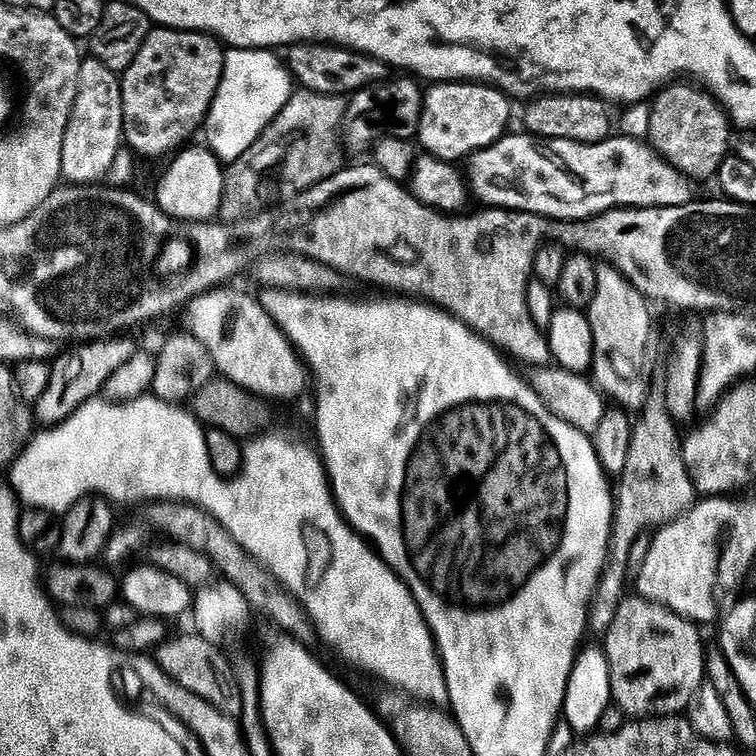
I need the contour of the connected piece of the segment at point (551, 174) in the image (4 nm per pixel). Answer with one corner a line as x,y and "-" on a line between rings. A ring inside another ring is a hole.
505,134
500,140
496,140
485,148
478,149
467,157
468,172
466,171
466,180
470,185
470,192
473,197
477,196
481,200
481,205
491,206
496,210
507,210
509,212
527,212
530,216
539,216
547,218
552,222
560,222
560,198
576,198
576,174
572,176
572,170
576,172
576,162
572,162
572,152
568,148
568,140
566,140
566,148
560,148
562,152
562,172
556,168
554,164
554,156
552,162
546,158
546,154
540,154
538,150
534,150
532,143
535,137
527,134
519,134
520,136
512,136
513,134

